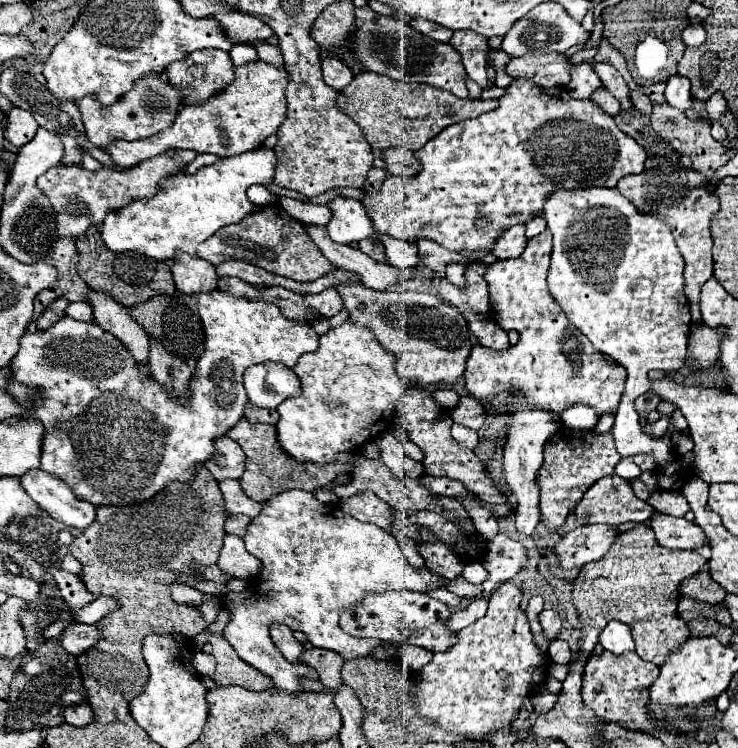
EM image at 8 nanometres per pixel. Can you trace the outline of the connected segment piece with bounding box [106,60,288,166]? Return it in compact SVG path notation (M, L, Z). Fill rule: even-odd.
M262 60L238 66L236 78L226 90L210 98L206 104L184 106L170 128L142 140L112 142L110 146L106 146L106 152L120 166L136 166L142 160L154 158L170 148L206 152L206 154L216 154L220 158L256 150L270 134L276 134L276 130L284 122L286 84L288 84L288 72L284 68L276 68Z

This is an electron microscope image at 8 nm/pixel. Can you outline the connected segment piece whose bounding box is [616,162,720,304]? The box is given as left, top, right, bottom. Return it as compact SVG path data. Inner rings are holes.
M674 162L674 164L662 164L656 168L648 168L640 174L624 176L616 188L642 214L656 214L662 222L670 226L676 246L680 248L684 262L686 262L686 268L684 268L686 298L689 304L699 304L702 284L712 278L710 220L720 210L720 202L714 194L714 186L710 186L704 174L690 170L680 162Z

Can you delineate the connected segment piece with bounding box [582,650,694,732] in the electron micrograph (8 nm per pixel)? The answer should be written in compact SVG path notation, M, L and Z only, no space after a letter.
M602 652L602 656L590 656L584 674L582 674L582 698L588 708L600 714L600 718L616 722L628 730L634 728L646 728L646 730L668 730L674 732L676 728L680 732L688 732L694 724L684 718L686 710L680 710L680 716L676 718L676 726L670 726L662 720L658 720L652 712L648 712L648 686L658 676L656 664L642 660L636 652L624 652L624 654L610 654Z

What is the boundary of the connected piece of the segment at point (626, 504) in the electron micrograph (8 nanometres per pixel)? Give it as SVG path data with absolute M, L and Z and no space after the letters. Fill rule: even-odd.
M608 474L602 476L598 482L594 482L594 486L590 486L590 490L576 506L574 514L582 524L626 524L626 522L646 522L656 514L656 510L648 502L638 500L634 496L628 480L620 478L618 474Z

